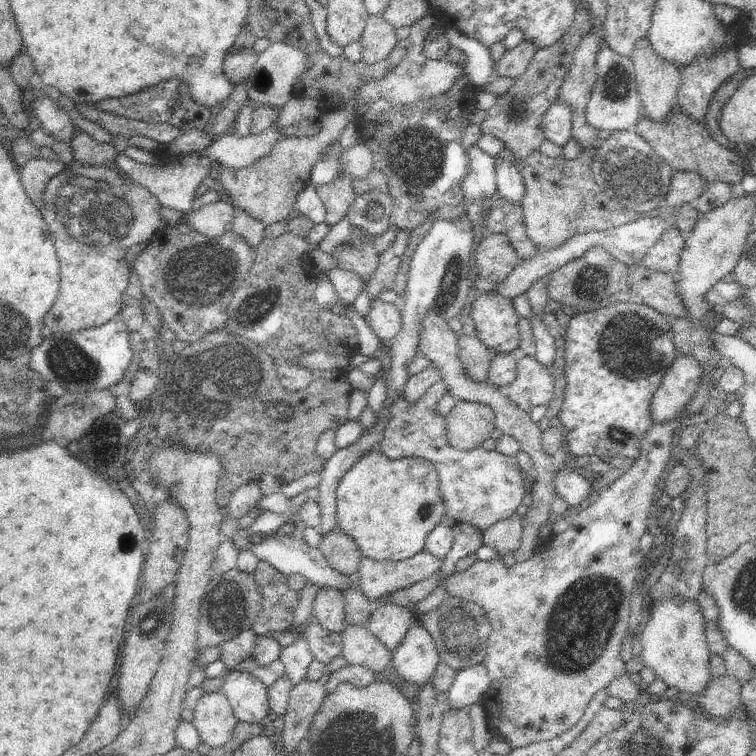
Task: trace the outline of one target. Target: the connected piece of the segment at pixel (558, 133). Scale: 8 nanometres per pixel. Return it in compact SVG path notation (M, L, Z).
M566 102L550 104L543 119L543 135L545 139L564 147L571 138L573 129L573 109Z

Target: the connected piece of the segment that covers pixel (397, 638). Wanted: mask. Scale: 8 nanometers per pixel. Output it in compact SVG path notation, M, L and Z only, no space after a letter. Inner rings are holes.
M377 604L366 625L380 642L393 652L404 640L408 628L414 622L414 614L409 607L398 604Z

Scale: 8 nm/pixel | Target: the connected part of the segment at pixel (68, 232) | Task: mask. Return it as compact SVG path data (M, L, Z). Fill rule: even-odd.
M74 162L48 182L40 210L55 243L60 264L58 297L45 317L48 330L51 334L80 332L115 319L124 308L122 295L128 286L132 268L126 260L128 249L135 244L151 241L154 234L166 225L160 214L158 198L146 186L122 178L117 171L105 170L104 166L81 166Z

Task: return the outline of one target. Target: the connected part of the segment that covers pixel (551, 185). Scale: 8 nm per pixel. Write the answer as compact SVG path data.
M596 147L586 148L573 160L566 160L563 155L549 158L540 150L534 150L532 154L528 154L528 158L522 160L522 163L518 163L525 184L524 197L521 201L522 218L526 235L529 240L532 240L536 250L554 250L574 234L607 230L631 220L629 210L624 207L623 202L606 195L592 177L591 166L596 152Z

